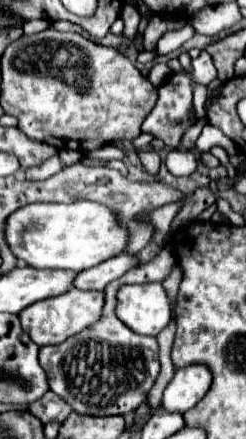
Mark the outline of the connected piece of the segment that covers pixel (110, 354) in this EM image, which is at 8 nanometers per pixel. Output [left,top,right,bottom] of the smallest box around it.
[39,280,159,416]

